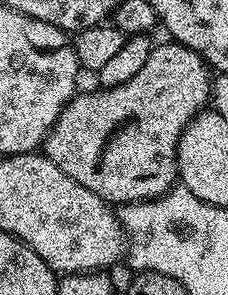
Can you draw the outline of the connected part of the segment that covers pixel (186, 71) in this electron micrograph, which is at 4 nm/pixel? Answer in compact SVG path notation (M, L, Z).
M165 42L159 47L158 44L151 46L148 61L144 61L144 69L140 69L140 73L136 73L136 77L132 77L132 81L128 81L124 85L97 89L98 91L86 91L83 95L81 92L75 94L73 99L68 99L66 108L58 114L57 121L51 126L50 132L46 134L44 154L50 158L52 165L64 169L64 173L68 173L68 177L72 177L72 181L80 181L80 185L84 185L84 189L92 189L92 193L96 193L96 197L100 197L108 204L143 203L149 199L160 197L165 191L169 191L171 187L175 186L178 179L178 142L180 137L186 126L210 103L211 68L207 67L205 61L183 43Z

